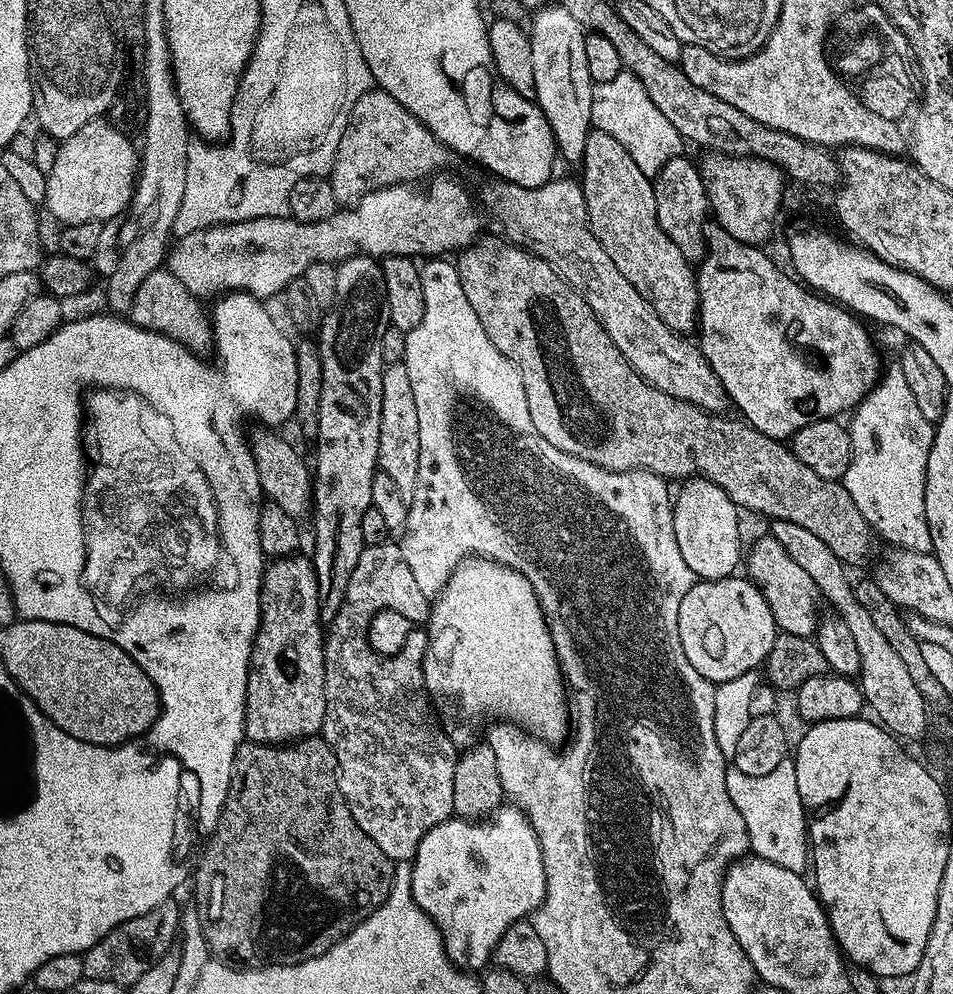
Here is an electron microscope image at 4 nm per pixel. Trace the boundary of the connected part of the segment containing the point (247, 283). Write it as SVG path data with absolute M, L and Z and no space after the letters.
M448 174L431 177L427 185L429 188L425 192L420 189L423 187L413 186L411 183L391 184L388 188L367 192L354 206L338 210L330 218L322 218L322 222L298 222L293 220L291 215L267 216L194 230L194 234L179 237L171 245L166 257L166 267L174 274L174 278L178 278L178 282L182 282L182 286L186 286L186 290L190 290L190 294L197 298L216 298L221 294L234 292L247 292L249 296L265 298L264 296L279 297L289 282L301 279L314 262L339 265L341 260L349 260L351 256L440 258L445 254L452 254L448 252L456 254L481 235L481 213L474 203L473 193L471 196L462 185L455 184L450 177L444 175Z

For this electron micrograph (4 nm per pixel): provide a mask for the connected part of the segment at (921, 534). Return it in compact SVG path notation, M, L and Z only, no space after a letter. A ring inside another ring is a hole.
M892 366L888 373L879 377L878 383L871 392L866 394L866 398L862 398L862 402L856 405L851 413L850 419L847 421L848 437L850 438L850 466L846 466L846 474L842 481L846 491L850 494L850 498L854 498L854 506L858 506L858 510L862 510L862 518L866 518L866 522L872 527L873 533L877 537L880 536L884 540L889 540L892 544L901 544L899 547L906 552L931 552L932 539L930 538L930 526L926 522L926 506L924 505L924 487L926 486L926 462L930 454L930 446L932 445L932 433L934 431L933 421L927 420L922 415L922 410L918 410L918 406L914 403L914 394L910 391L910 386L906 386L906 374L902 374L902 370L898 366Z

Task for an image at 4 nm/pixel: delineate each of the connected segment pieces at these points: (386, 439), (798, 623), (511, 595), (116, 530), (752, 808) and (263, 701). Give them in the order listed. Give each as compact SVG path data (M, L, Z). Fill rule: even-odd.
M403 362L390 364L385 367L382 374L382 414L380 415L380 441L378 454L380 462L379 471L386 473L398 486L398 490L411 494L418 478L418 406L414 406L414 390L410 390L410 374L406 374Z
M770 534L764 537L746 552L747 579L760 587L764 597L768 600L770 612L774 614L774 622L780 632L789 632L795 636L811 637L816 631L818 615L816 616L816 600L821 599L820 592L814 586L810 574L782 550L782 546Z
M484 556L466 557L452 571L440 595L431 601L430 615L426 627L428 629L428 645L424 655L424 688L428 692L429 701L439 719L440 725L442 725L444 732L450 738L450 742L456 744L457 749L467 749L477 739L476 731L479 730L484 716L496 716L492 718L519 724L525 732L545 742L557 742L556 740L560 739L563 741L569 735L570 704L566 699L566 681L560 675L560 661L556 659L556 651L552 649L552 639L548 633L548 627L544 621L544 612L540 608L536 591L520 573L512 568L507 568L505 564L499 564L496 560L487 560Z
M103 388L100 396L92 396L92 404L88 404L88 448L92 448L92 460L96 460L96 472L92 472L92 484L88 484L88 540L92 540L92 552L88 552L88 584L92 584L96 592L101 592L106 602L126 599L143 580L157 580L172 588L191 589L200 573L209 572L217 564L217 557L224 550L220 543L220 523L210 482L206 482L206 474L202 474L200 467L181 452L179 444L169 432L167 420L134 392Z
M785 762L774 766L770 774L751 776L735 770L726 774L726 790L730 790L730 798L734 806L738 806L738 814L742 814L748 831L748 846L755 855L764 860L774 862L778 866L786 866L786 870L794 870L801 874L810 868L810 845L808 843L809 813L804 811L804 803L798 794L798 774L795 763Z
M293 554L287 558L276 558L265 567L264 581L260 587L260 628L256 631L256 642L252 646L252 660L248 663L248 685L244 699L244 735L253 744L275 744L283 746L289 742L315 736L323 729L326 718L326 686L324 685L324 637L320 607L318 606L318 578L307 555Z

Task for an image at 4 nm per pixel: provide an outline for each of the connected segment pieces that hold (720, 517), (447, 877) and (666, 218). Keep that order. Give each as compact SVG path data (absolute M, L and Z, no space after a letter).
M688 478L679 488L680 493L675 493L672 505L674 538L678 538L678 550L682 550L686 566L690 566L690 570L701 580L721 580L733 575L739 569L736 567L742 564L741 513L736 503L728 497L726 490L714 486L714 482L709 480Z
M501 806L491 816L479 820L465 820L463 818L443 820L441 824L434 826L434 830L430 830L422 838L416 855L412 857L410 863L412 866L414 902L418 902L420 909L438 926L438 930L444 939L444 949L448 957L452 959L453 964L457 968L465 970L487 969L493 959L498 942L506 934L506 930L510 930L510 926L514 926L519 920L528 920L544 900L546 894L546 866L542 862L542 846L538 842L538 834L534 834L534 826L530 826L527 814L515 806Z
M687 155L672 156L662 170L652 180L654 202L656 203L656 217L658 226L672 239L674 246L682 250L682 258L696 266L704 259L708 251L708 243L704 237L704 226L710 216L708 195L704 180L700 176L697 161L688 160Z

